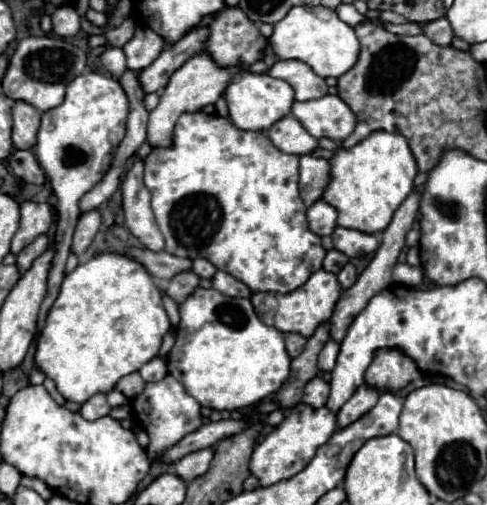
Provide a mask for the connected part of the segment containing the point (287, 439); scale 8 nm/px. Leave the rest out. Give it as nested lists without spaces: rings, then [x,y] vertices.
[[[297,404],[293,412],[255,448],[249,464],[251,474],[259,478],[259,486],[263,488],[291,478],[311,462],[317,448],[331,438],[335,428],[337,428],[335,414],[327,406],[313,408],[307,404]]]

